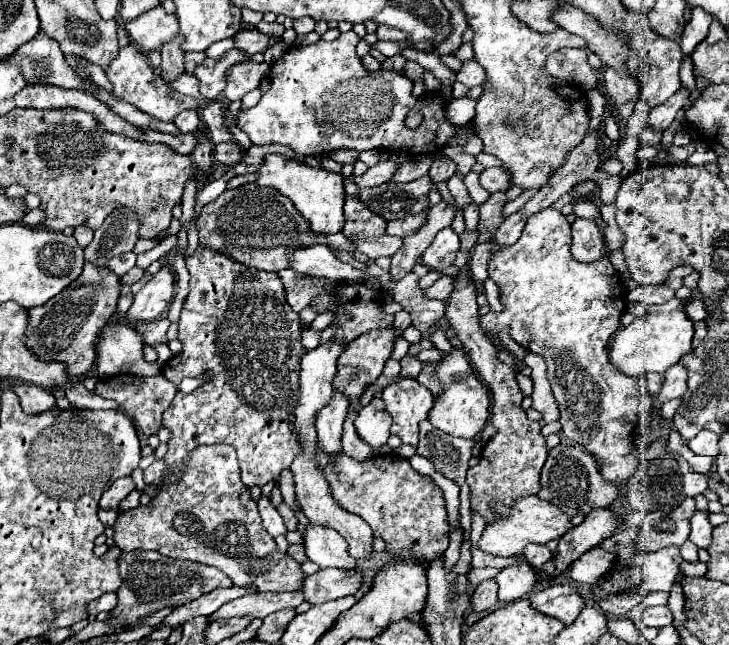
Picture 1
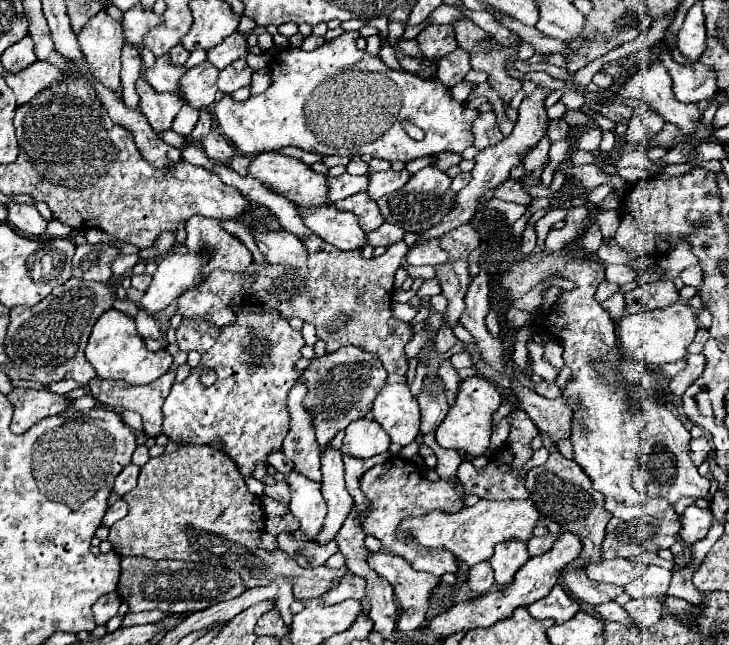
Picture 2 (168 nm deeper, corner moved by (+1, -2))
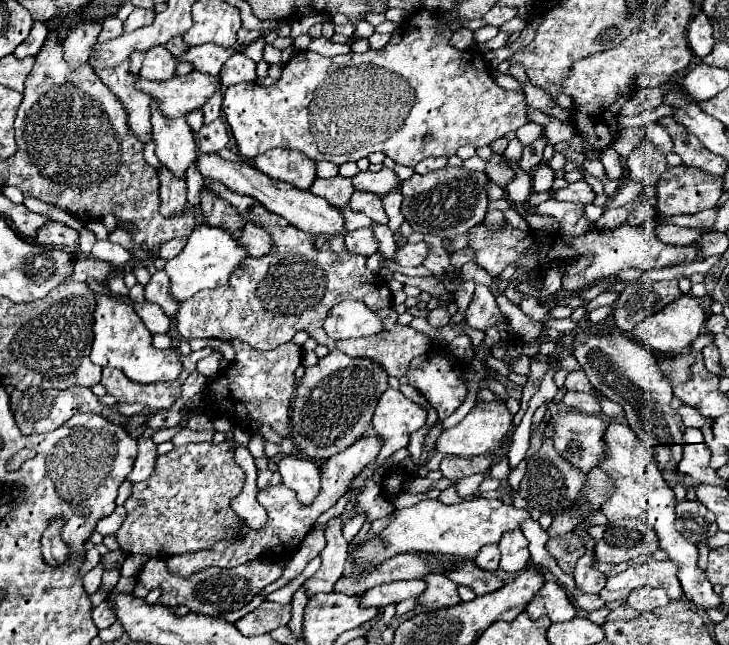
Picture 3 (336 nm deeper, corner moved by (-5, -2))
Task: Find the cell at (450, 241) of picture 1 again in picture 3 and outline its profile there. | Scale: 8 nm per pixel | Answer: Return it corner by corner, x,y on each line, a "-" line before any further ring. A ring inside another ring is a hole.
422,241
422,243
416,243
416,245
410,245
410,243
404,243
402,247
398,245
396,249
396,257
394,257
394,263
396,265
402,265
402,267
416,267
416,265
422,265
424,257
428,255
428,245

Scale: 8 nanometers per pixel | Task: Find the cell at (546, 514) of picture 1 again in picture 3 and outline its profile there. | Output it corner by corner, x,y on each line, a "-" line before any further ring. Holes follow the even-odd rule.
424,499
412,507
398,509
392,523
380,533
370,535
362,545
356,545
352,551
354,571
374,571
384,561
398,553
410,551
426,551
426,553
446,553
456,557
474,559
480,547
488,543
498,543
504,531
518,529
524,519
528,519
528,511
516,509
512,505
504,505
500,499
464,499
454,505
444,505
438,499

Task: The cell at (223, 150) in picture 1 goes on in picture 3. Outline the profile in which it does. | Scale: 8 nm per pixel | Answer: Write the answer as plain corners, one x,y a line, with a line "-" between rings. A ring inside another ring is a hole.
216,119
214,123
202,125
200,131
196,131
196,141
202,153
218,153
228,145
230,137
228,137
226,125
220,119

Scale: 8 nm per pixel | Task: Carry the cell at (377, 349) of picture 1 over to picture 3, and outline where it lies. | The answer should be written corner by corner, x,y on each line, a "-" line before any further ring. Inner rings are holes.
330,351
314,367
306,369
296,385
290,411
290,437
296,441
296,449
310,459
328,459
348,449
370,429
374,407
386,389
388,373
378,363

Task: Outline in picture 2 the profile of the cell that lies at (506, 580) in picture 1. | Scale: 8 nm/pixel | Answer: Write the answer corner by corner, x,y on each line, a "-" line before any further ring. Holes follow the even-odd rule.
506,541
494,547
494,555
490,557
490,565
494,569
496,585
506,587
514,581
514,575
528,561
528,551
524,541

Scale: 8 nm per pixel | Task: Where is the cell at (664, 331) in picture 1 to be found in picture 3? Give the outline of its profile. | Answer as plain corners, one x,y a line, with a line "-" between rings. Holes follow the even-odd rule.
682,295
680,299
672,301
668,307
658,311
656,315
650,315
642,323
638,323
632,331
632,337
646,343
646,345
650,345
656,351
670,351
672,349
676,353
682,353
702,333
704,319
706,319
706,315
704,315
704,309
700,307
698,299
692,297
692,295

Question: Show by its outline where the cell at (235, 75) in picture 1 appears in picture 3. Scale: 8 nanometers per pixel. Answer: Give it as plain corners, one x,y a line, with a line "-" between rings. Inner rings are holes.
236,53
224,63
220,71
220,81
226,87
242,81
256,81
256,63
248,59
244,53

